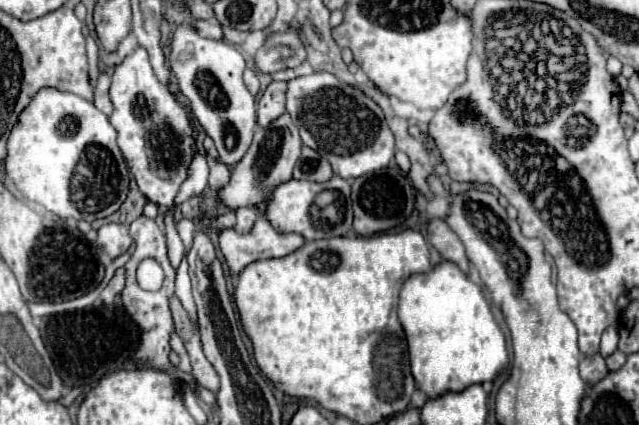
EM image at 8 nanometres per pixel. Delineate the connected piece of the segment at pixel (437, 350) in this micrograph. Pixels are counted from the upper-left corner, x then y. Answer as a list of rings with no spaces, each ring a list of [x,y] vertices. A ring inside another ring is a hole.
[[[441,260],[425,274],[411,274],[399,292],[399,320],[407,336],[411,372],[413,378],[429,398],[435,398],[447,390],[465,390],[471,384],[483,384],[493,380],[509,362],[505,336],[493,318],[491,306],[481,290],[457,264]]]

